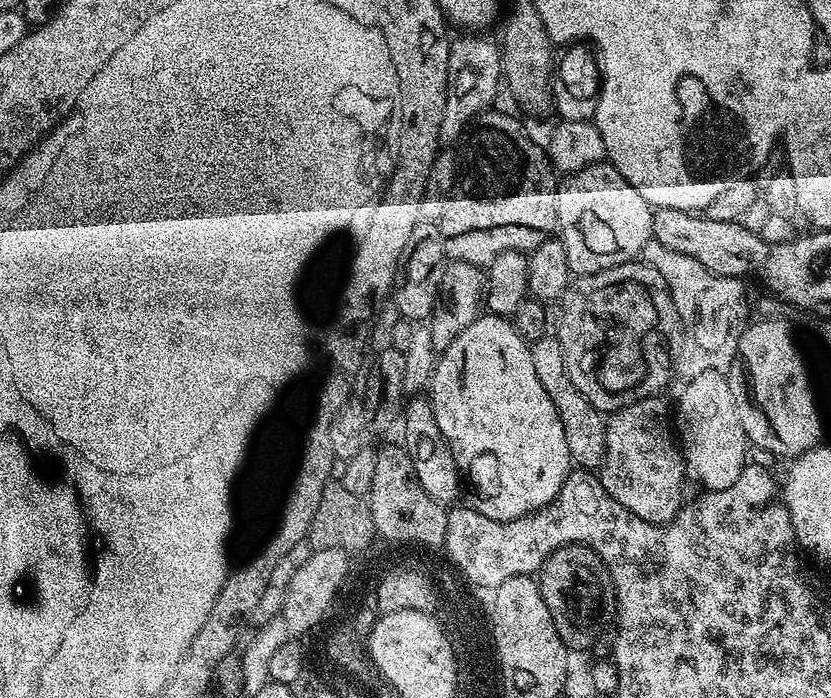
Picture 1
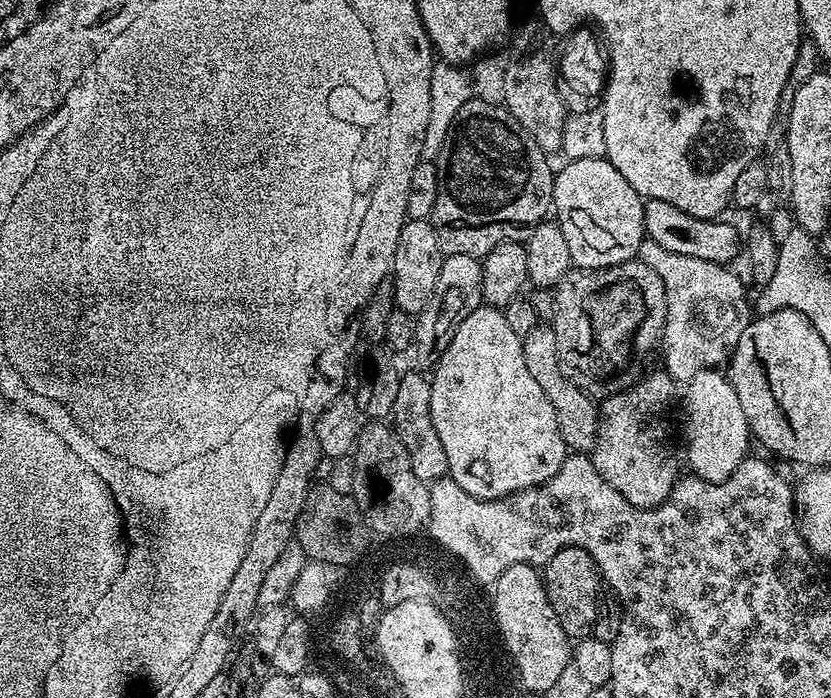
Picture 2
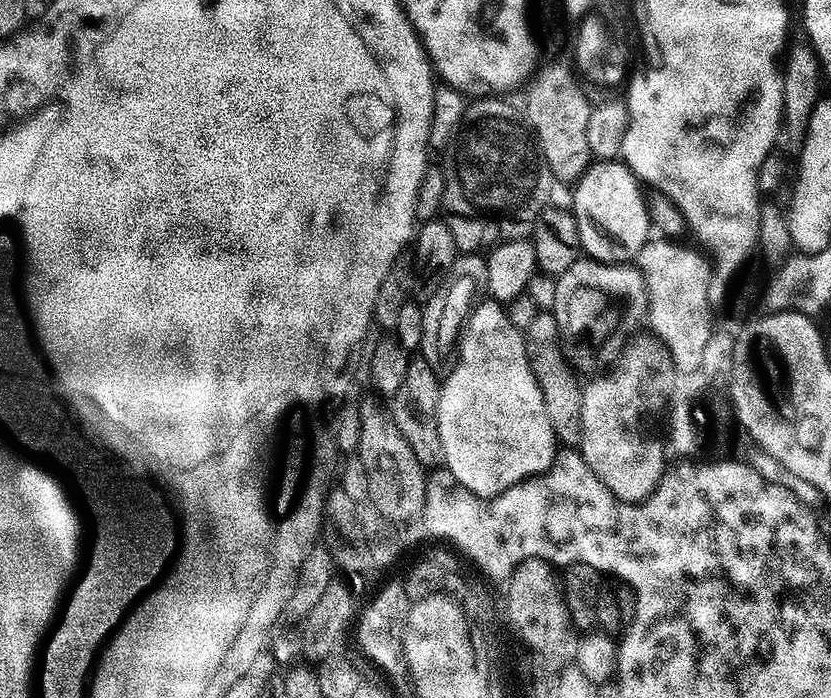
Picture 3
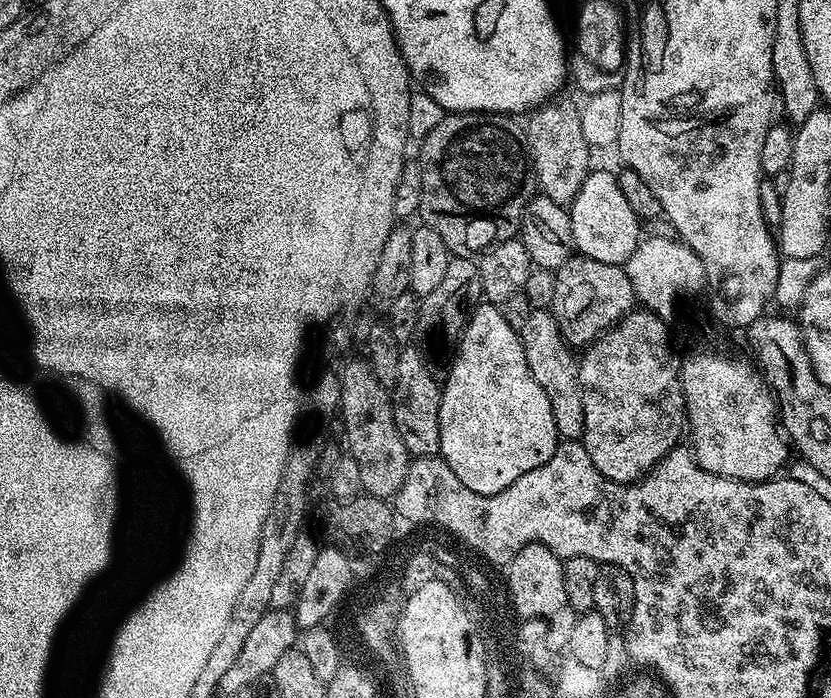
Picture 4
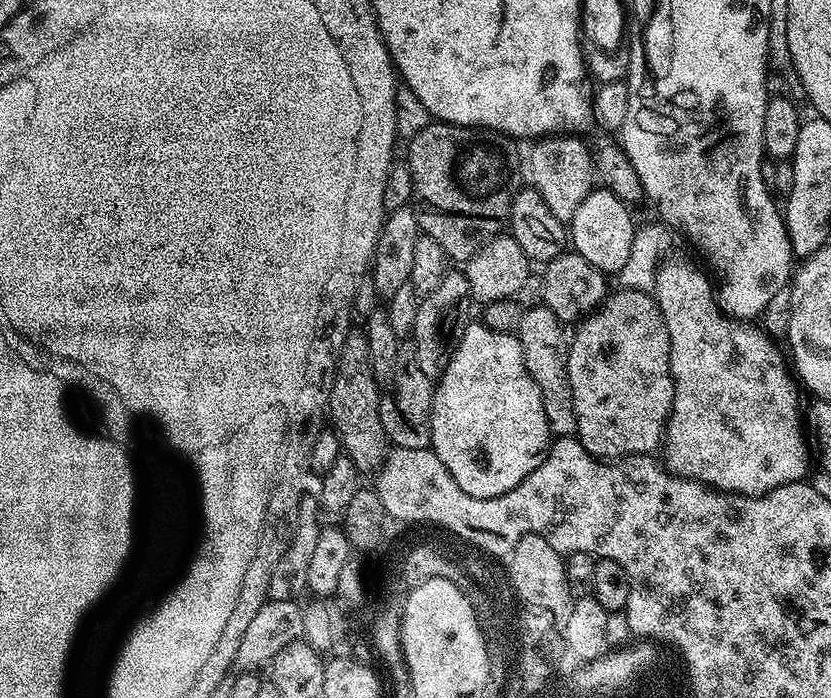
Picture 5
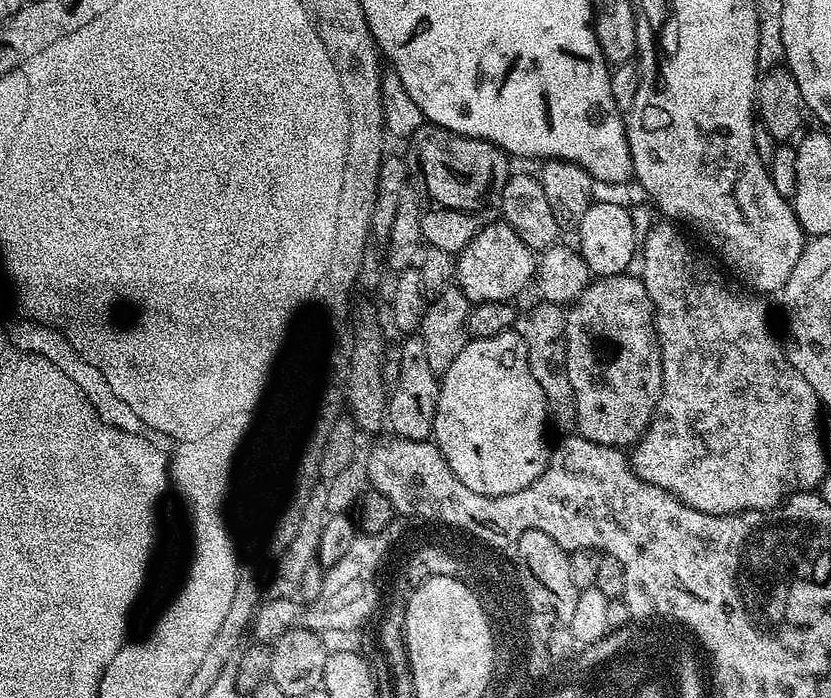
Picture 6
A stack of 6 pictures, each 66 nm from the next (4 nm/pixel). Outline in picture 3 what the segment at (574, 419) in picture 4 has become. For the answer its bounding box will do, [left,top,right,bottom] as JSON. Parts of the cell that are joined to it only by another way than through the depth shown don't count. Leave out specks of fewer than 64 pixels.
[526,310,584,446]

